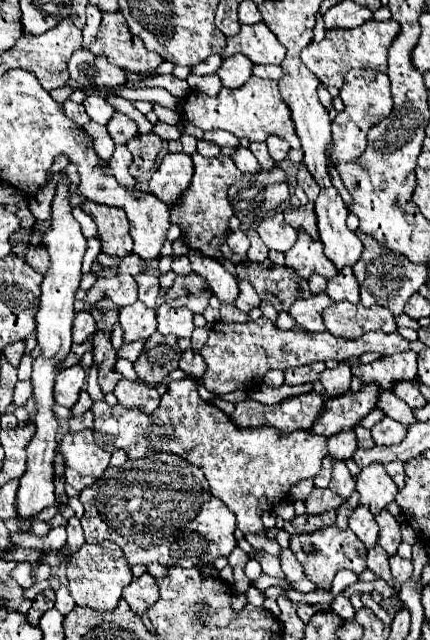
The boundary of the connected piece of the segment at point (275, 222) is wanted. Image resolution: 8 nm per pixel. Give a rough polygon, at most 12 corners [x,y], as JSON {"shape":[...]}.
{"shape":[[282,213],[266,217],[258,235],[268,249],[286,253],[296,229]]}

